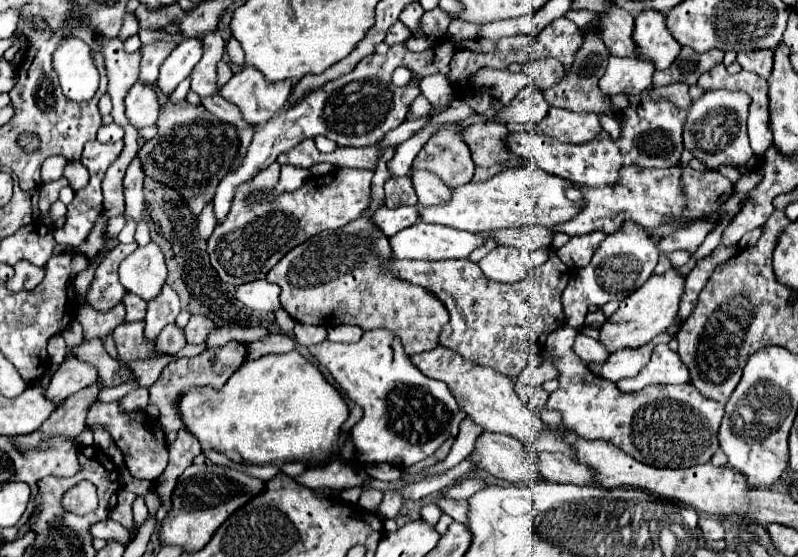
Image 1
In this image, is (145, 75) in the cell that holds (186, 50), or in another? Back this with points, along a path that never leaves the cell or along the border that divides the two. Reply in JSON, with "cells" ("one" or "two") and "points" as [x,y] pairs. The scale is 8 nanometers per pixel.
{"cells":"two","points":[[155,83],[158,79],[161,65],[173,52],[176,45]]}

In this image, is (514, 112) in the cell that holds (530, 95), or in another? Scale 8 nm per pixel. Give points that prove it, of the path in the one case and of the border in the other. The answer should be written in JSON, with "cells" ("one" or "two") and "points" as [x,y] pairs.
{"cells":"one","points":[[518,110]]}

